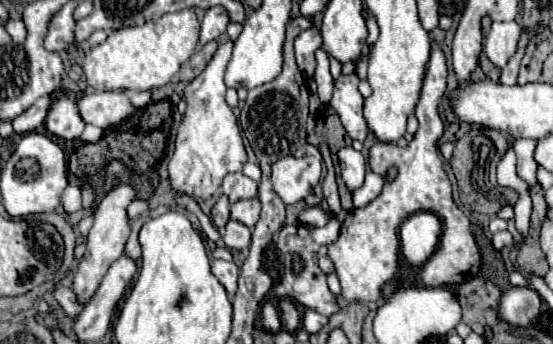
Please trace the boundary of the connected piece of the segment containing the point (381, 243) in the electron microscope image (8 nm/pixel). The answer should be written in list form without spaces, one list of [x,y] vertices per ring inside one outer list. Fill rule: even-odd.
[[[434,48],[430,52],[430,62],[426,66],[426,82],[416,106],[416,118],[420,128],[408,148],[400,146],[382,146],[374,144],[370,148],[368,164],[372,172],[384,178],[382,192],[364,208],[350,210],[342,222],[340,238],[328,246],[328,258],[334,262],[336,274],[340,278],[342,296],[348,302],[376,302],[380,298],[382,284],[394,280],[398,274],[398,226],[418,210],[434,210],[444,222],[440,246],[434,252],[434,258],[414,274],[421,286],[448,286],[462,284],[474,278],[480,270],[480,248],[470,230],[470,220],[456,206],[452,198],[452,184],[444,170],[440,158],[440,138],[444,134],[444,124],[438,116],[438,102],[446,92],[446,58],[444,52]],[[390,168],[396,168],[396,178],[386,180]]]

